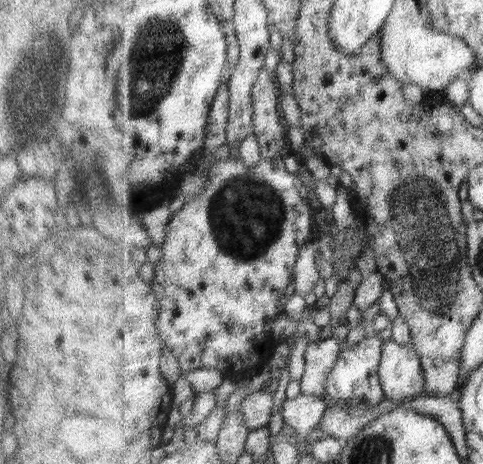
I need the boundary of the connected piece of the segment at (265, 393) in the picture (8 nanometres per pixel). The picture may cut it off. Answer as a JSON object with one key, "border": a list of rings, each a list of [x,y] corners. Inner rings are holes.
{"border":[[[271,386],[262,388],[245,398],[241,408],[249,429],[257,430],[269,423],[271,416],[273,416],[273,406],[275,406],[275,396],[273,394],[274,390]]]}

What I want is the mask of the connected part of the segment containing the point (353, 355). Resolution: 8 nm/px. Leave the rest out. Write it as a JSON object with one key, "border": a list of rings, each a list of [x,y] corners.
{"border":[[[375,334],[372,337],[365,337],[358,343],[349,346],[342,343],[339,359],[329,371],[324,385],[324,400],[329,409],[336,407],[377,407],[385,400],[381,377],[379,377],[379,366],[381,354],[383,353],[383,338]]]}

